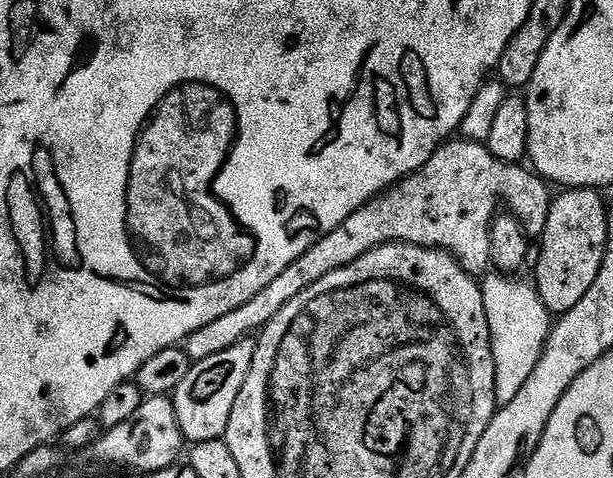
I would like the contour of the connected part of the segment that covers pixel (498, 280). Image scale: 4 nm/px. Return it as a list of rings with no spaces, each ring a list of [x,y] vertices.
[[[490,272],[480,282],[484,296],[484,316],[488,316],[492,340],[496,368],[494,395],[499,407],[510,403],[516,397],[516,392],[524,388],[524,380],[532,376],[532,368],[536,368],[540,360],[552,325],[550,309],[540,300],[537,289],[529,281],[521,282],[520,279],[501,272]]]

